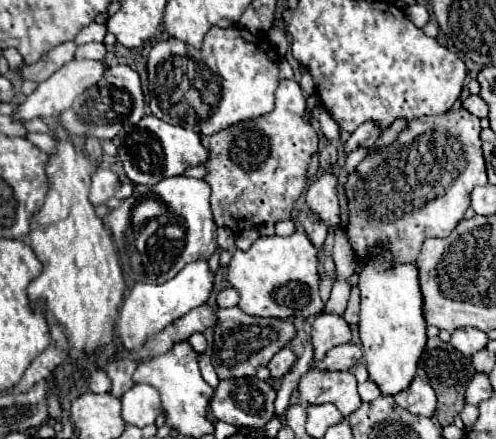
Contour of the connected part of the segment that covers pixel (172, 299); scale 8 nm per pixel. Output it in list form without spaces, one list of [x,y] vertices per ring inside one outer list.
[[[200,258],[196,262],[190,262],[184,266],[172,280],[166,280],[162,284],[144,284],[136,282],[128,296],[124,298],[124,304],[120,308],[120,340],[124,348],[136,348],[144,344],[144,340],[160,330],[164,330],[170,322],[182,318],[192,308],[204,304],[212,292],[214,284],[214,272],[208,266],[206,258]]]

